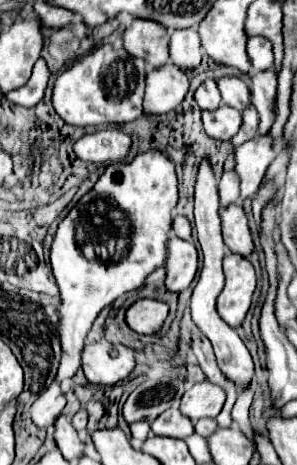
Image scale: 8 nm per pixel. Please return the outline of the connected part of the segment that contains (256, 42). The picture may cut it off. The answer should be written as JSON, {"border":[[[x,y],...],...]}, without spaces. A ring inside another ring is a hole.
{"border":[[[251,36],[247,40],[247,54],[249,60],[253,64],[253,70],[269,70],[271,60],[273,60],[273,50],[271,50],[271,42],[263,36]]]}

